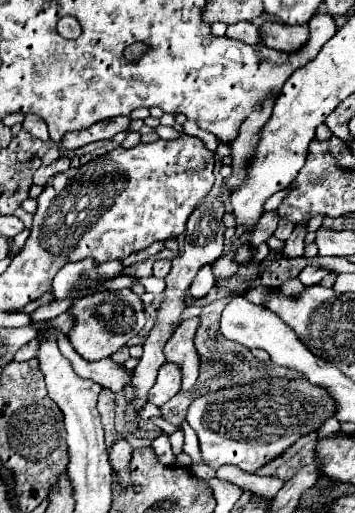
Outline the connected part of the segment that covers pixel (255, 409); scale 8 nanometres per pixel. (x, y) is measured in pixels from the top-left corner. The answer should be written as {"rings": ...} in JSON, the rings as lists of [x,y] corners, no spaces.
{"rings":[[[269,377],[195,397],[185,419],[199,437],[205,465],[213,469],[235,465],[243,473],[257,473],[265,463],[283,455],[299,437],[319,431],[335,413],[329,395],[321,387],[313,387],[309,379]]]}

